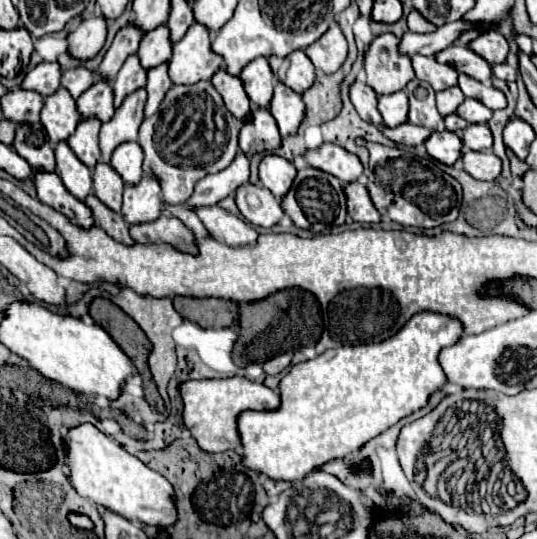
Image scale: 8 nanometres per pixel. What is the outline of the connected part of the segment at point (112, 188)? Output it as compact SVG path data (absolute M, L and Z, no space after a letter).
M98 161L98 165L92 169L92 179L94 195L112 211L120 211L124 181L122 177L118 177L118 173L114 173L114 167L104 161Z

